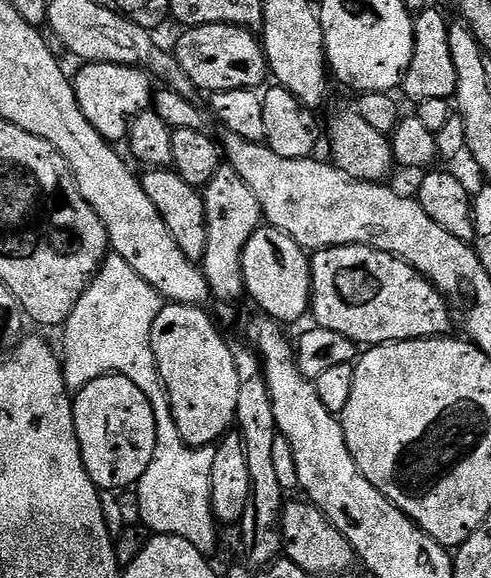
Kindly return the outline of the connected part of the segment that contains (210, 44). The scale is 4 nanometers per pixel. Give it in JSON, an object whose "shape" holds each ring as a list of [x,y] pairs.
{"shape":[[[205,23],[201,27],[190,27],[180,33],[182,35],[177,39],[175,58],[198,92],[252,91],[260,88],[260,83],[267,79],[269,62],[265,59],[265,48],[260,38],[250,28],[235,27],[232,23]]]}

